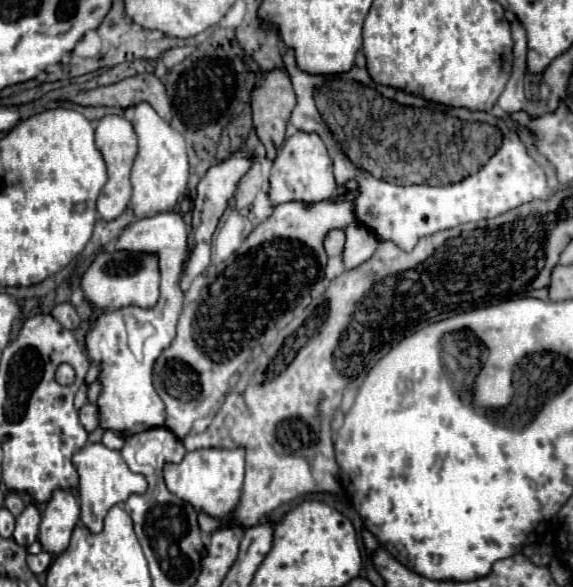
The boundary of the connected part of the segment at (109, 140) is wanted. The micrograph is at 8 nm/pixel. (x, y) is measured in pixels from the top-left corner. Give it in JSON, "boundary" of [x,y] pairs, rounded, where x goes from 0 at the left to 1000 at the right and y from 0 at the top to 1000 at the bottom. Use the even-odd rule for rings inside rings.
{"boundary":[[[204,194],[180,198],[166,218],[166,249],[176,259],[176,266],[187,279],[187,293],[190,293],[190,307],[180,317],[173,341],[169,341],[169,358],[173,358],[173,368],[180,375],[197,375],[197,371],[215,365],[215,358],[222,354],[222,348],[229,341],[225,296],[229,296],[232,273],[239,266],[239,228],[232,221],[232,211],[225,204],[218,204],[215,198],[204,198]]]}

